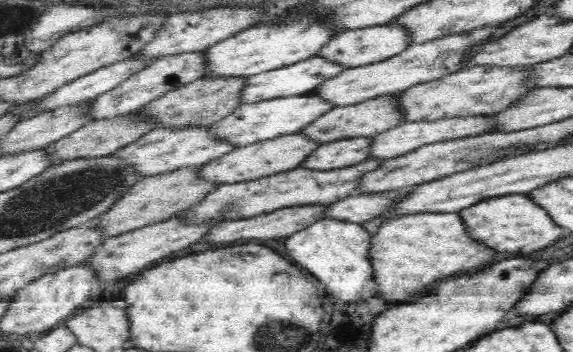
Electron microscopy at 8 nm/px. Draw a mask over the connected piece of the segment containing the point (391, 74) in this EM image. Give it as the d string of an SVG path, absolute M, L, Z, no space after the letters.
M469 29L439 35L428 41L411 43L405 50L394 54L391 58L345 69L339 76L331 78L314 92L335 101L335 106L343 106L390 92L405 91L412 86L436 81L469 67L469 63L477 57L477 50L489 42L491 34L487 38L485 36L473 38L473 29Z

